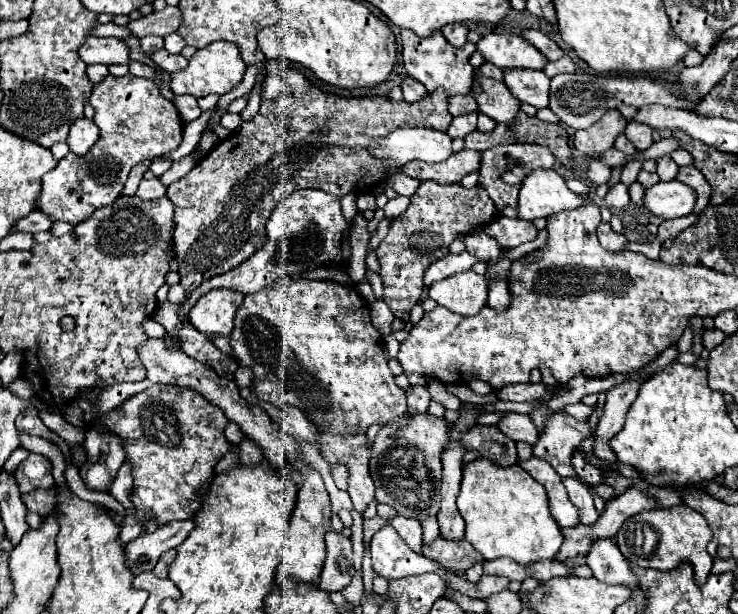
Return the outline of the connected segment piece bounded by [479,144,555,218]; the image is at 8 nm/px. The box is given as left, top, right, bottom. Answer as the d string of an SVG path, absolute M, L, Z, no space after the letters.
M535 144L495 146L495 148L481 152L479 184L489 192L501 216L517 218L517 196L519 196L519 186L523 178L537 168L553 168L553 164L555 164L555 156L545 146L535 146Z

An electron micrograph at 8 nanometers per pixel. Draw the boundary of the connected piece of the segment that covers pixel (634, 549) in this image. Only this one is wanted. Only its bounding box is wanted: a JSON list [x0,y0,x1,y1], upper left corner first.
[617,504,713,586]

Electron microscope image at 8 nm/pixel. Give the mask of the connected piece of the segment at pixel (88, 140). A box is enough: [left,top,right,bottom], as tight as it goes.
[67,118,99,156]

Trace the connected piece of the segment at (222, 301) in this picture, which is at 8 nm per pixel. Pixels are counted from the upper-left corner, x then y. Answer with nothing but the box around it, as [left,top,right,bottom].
[189,288,243,336]

